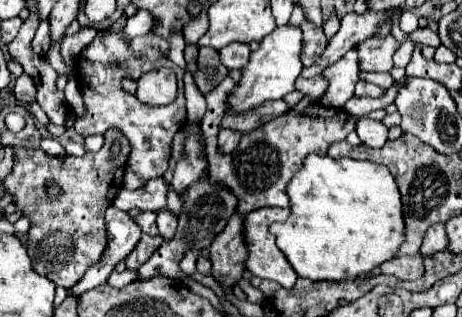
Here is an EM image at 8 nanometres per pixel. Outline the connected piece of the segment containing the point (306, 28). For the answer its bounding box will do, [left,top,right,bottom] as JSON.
[299,20,327,66]

